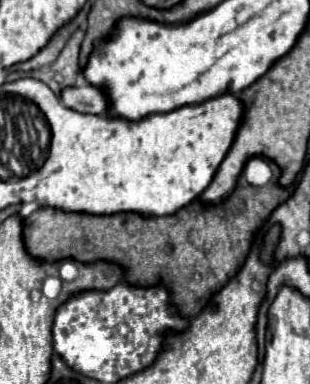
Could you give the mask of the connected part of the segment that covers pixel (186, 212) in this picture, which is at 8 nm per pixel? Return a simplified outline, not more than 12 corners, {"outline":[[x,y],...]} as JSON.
{"outline":[[241,180],[169,216],[41,208],[25,246],[47,262],[119,262],[163,282],[185,318],[241,270],[291,196]]}

